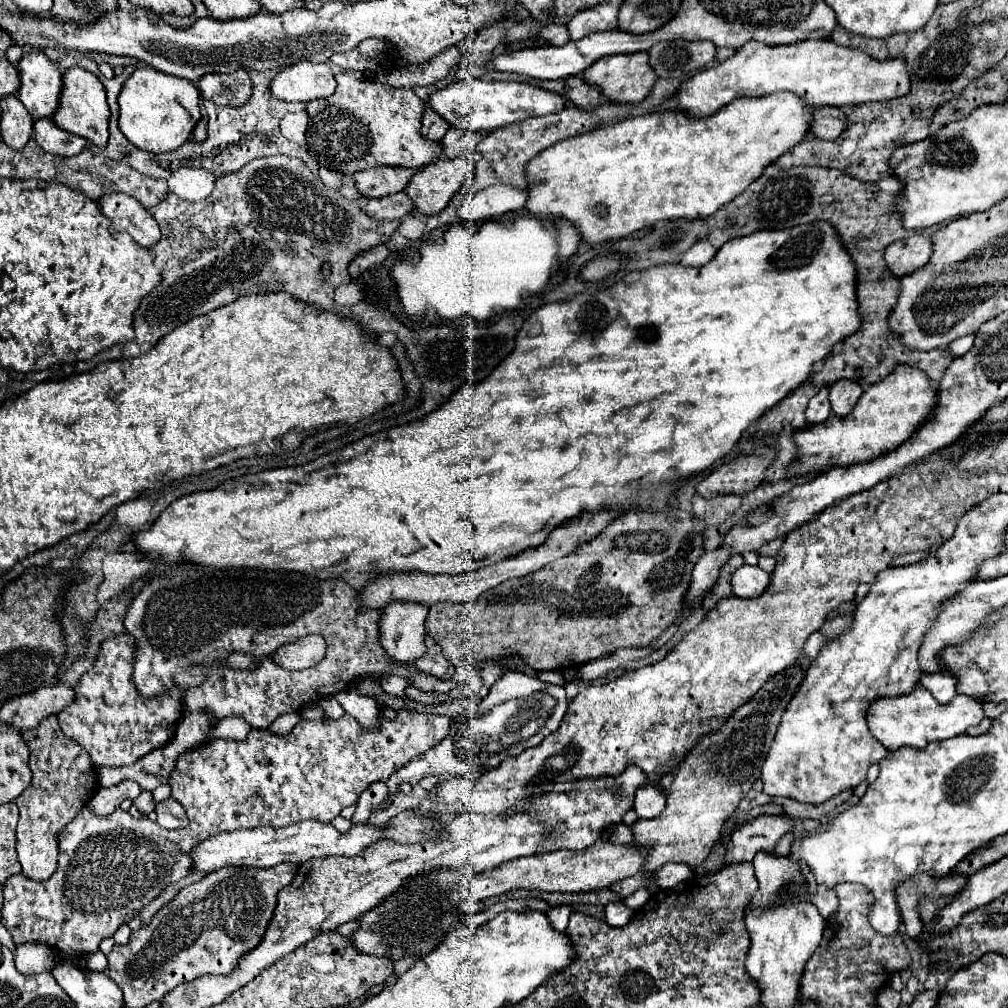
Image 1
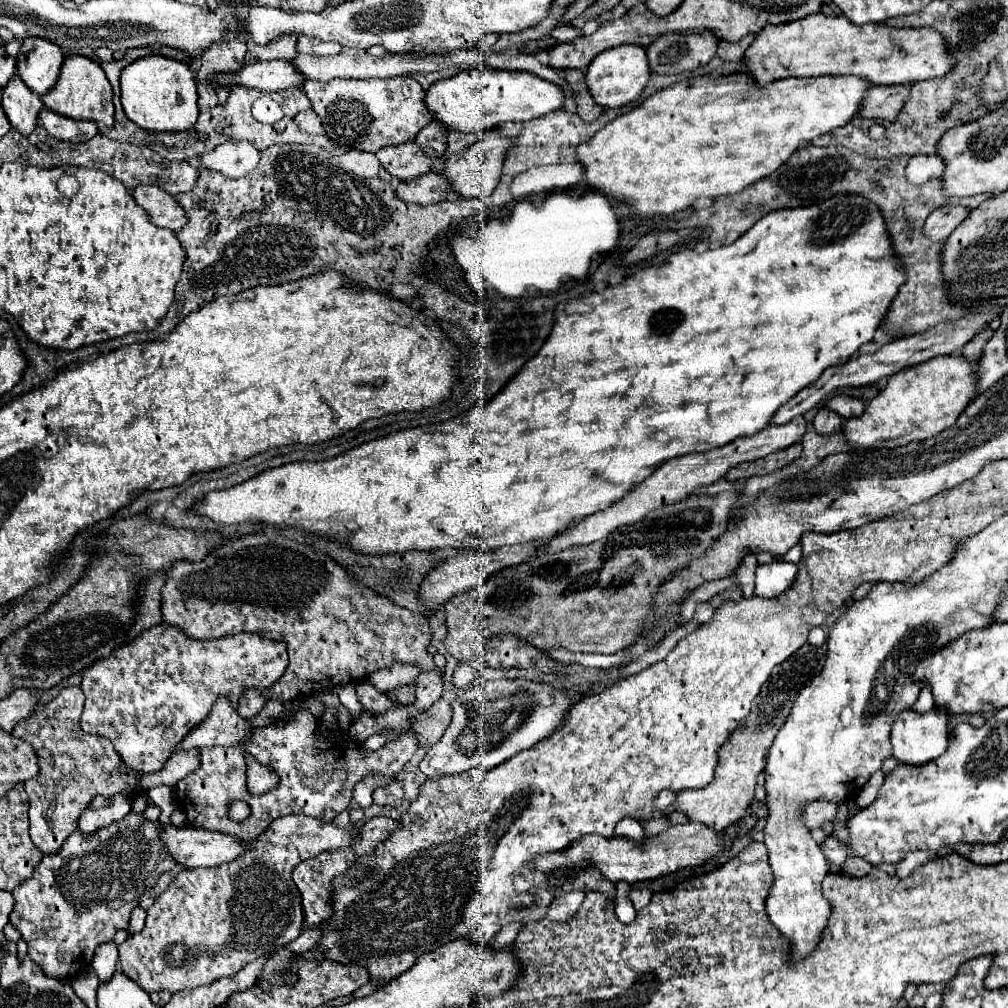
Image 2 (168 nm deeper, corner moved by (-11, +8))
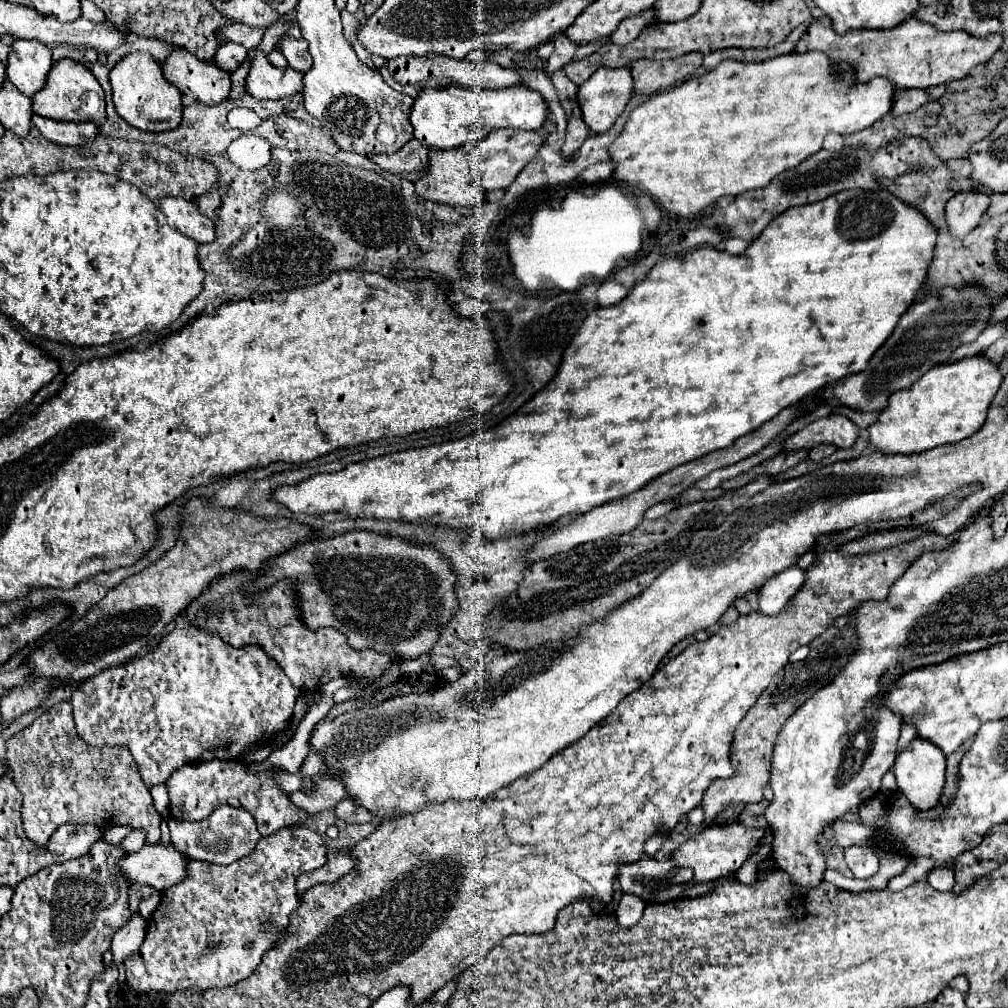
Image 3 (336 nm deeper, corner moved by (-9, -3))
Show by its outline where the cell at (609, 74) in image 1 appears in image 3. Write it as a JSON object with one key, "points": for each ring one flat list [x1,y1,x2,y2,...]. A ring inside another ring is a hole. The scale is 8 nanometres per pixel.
{"points":[[599,66,599,70,595,70,595,74,587,82,583,82,579,86,579,92,577,92,579,106,581,106,581,112,583,112,583,120,587,122,587,126,593,132,609,130,611,124,615,122,615,118,625,110,631,96,633,96,633,78,631,78,629,66,623,66,623,68]]}

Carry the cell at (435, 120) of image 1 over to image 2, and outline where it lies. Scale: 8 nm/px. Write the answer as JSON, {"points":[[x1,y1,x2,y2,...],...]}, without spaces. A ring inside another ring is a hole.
{"points":[[431,121,427,127,423,127,423,131,419,131,413,143,381,147,381,151,377,151,375,155,393,177,409,181,417,175,431,171,439,157,445,153,445,149,445,129,441,127,441,123]]}

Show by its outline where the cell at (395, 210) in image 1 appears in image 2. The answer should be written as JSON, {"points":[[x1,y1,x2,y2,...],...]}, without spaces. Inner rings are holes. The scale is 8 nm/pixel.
{"points":[[429,171,425,175,419,175,417,179,403,181,397,187,397,195,407,203,431,205,449,199,453,191,451,191,451,183,441,175,441,171]]}

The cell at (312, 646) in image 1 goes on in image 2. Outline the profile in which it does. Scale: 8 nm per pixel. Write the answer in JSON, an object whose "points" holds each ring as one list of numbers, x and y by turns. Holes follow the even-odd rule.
{"points":[[161,623,131,643,115,649,107,659,93,663,81,679,81,689,85,693,85,709,81,715,81,729,85,733,95,733,111,739,123,761,143,773,153,773,163,769,165,761,171,757,173,749,185,735,207,719,213,703,219,697,231,701,237,709,243,689,269,689,287,669,287,645,253,633,237,633,221,639,197,641,187,637,179,627]]}

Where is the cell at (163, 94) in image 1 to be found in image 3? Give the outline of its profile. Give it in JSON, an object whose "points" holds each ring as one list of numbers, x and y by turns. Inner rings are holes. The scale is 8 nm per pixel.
{"points":[[135,52,125,56,111,70,109,80,113,88,115,110,131,126,143,132,165,132,165,130,175,130,183,120,181,92,163,76,161,66,147,52]]}

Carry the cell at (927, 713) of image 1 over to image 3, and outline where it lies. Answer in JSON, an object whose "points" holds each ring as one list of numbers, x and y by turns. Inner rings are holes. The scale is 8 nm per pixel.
{"points":[[913,738,899,754,893,766,899,790,909,798,909,802,919,810,929,810,937,804,941,790,945,786,945,754,933,746,933,742,923,738]]}

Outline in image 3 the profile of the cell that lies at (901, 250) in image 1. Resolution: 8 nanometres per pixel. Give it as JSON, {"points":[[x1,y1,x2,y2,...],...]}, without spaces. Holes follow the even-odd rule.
{"points":[[959,192,945,204,947,232,953,238,967,236,981,220,989,206,985,192]]}

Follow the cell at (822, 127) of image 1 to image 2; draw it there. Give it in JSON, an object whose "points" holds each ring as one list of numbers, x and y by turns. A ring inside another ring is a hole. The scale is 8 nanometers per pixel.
{"points":[[873,85,861,105,859,115,867,119,887,119,893,121,903,103,909,99,909,85]]}

